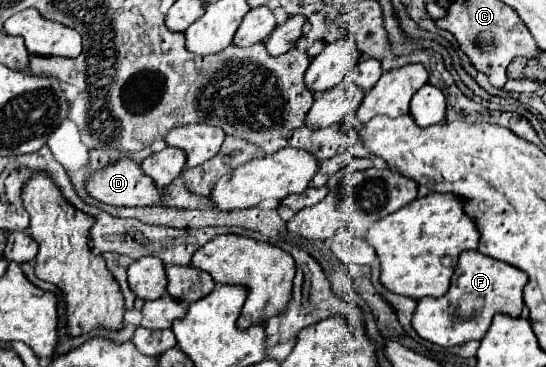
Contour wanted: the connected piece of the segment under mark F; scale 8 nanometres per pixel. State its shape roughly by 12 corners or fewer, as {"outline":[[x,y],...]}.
{"outline":[[462,252],[448,292],[422,298],[412,328],[444,348],[520,316],[528,276]]}

